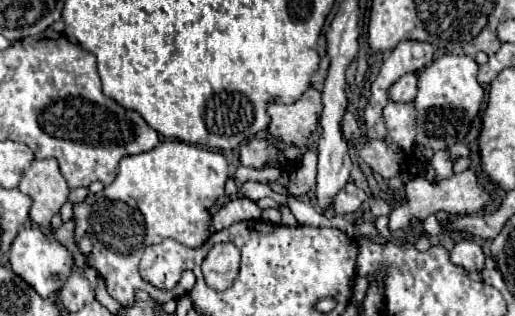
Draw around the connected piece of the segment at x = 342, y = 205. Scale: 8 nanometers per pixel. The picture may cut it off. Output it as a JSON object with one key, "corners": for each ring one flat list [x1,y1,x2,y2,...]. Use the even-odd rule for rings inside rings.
{"corners":[[352,181,336,195,336,199,334,199,334,211,338,213,338,215,352,215,352,213,356,213,360,207,362,207,362,203,366,201,366,193,362,191,362,189,358,189]]}

